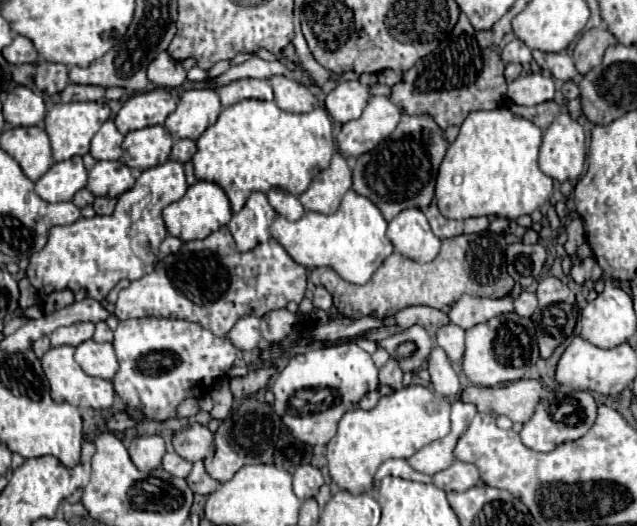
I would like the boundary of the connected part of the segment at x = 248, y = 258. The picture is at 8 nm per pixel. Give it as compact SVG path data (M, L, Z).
M228 227L218 229L202 241L188 241L180 253L164 257L156 269L122 289L114 315L130 317L176 317L200 323L218 337L226 337L232 325L244 315L262 317L286 303L304 299L306 271L284 247L270 239L252 251L238 251Z

